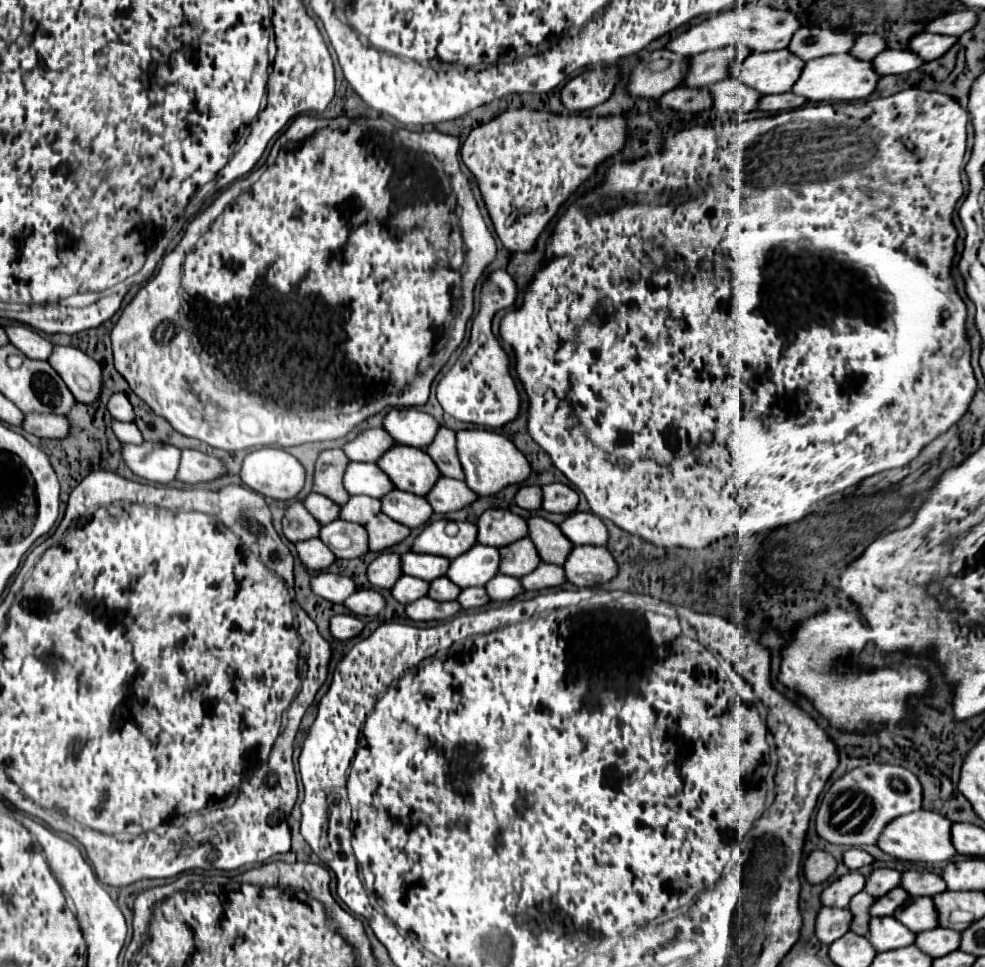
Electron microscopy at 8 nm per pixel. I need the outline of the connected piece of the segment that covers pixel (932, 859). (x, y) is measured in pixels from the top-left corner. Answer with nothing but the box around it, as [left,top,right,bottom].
[877,811,957,863]

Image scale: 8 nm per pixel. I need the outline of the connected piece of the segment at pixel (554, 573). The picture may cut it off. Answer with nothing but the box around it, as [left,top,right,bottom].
[519,563,565,591]

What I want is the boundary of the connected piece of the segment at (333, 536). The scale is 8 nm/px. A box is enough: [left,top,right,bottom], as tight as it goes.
[319,519,369,559]

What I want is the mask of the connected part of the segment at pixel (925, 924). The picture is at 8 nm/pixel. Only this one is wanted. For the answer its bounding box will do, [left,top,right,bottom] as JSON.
[893,897,937,933]

